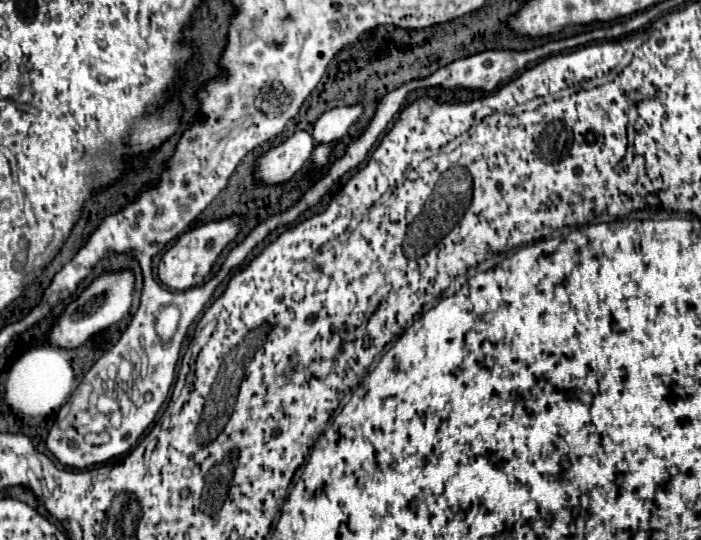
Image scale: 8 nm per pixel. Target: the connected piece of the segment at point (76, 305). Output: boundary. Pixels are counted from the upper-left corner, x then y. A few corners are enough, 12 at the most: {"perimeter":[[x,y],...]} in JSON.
{"perimeter":[[132,272],[96,278],[50,328],[50,344],[76,348],[122,320]]}

